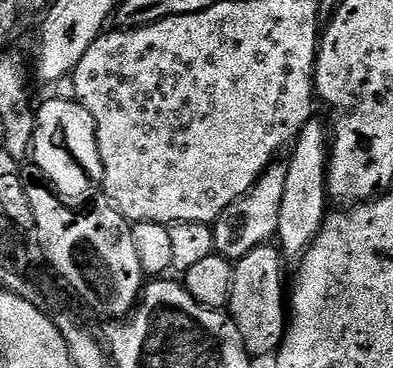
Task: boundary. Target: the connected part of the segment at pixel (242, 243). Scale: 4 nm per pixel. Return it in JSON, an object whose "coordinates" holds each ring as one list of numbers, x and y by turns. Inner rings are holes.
{"coordinates":[[274,161,269,164,259,177,248,195,242,199,236,199,214,223,212,223,214,245,216,254,230,261,236,261,247,257,251,249,266,246,276,236,279,225,279,201,283,201,283,185,287,181,287,169,285,163]]}

